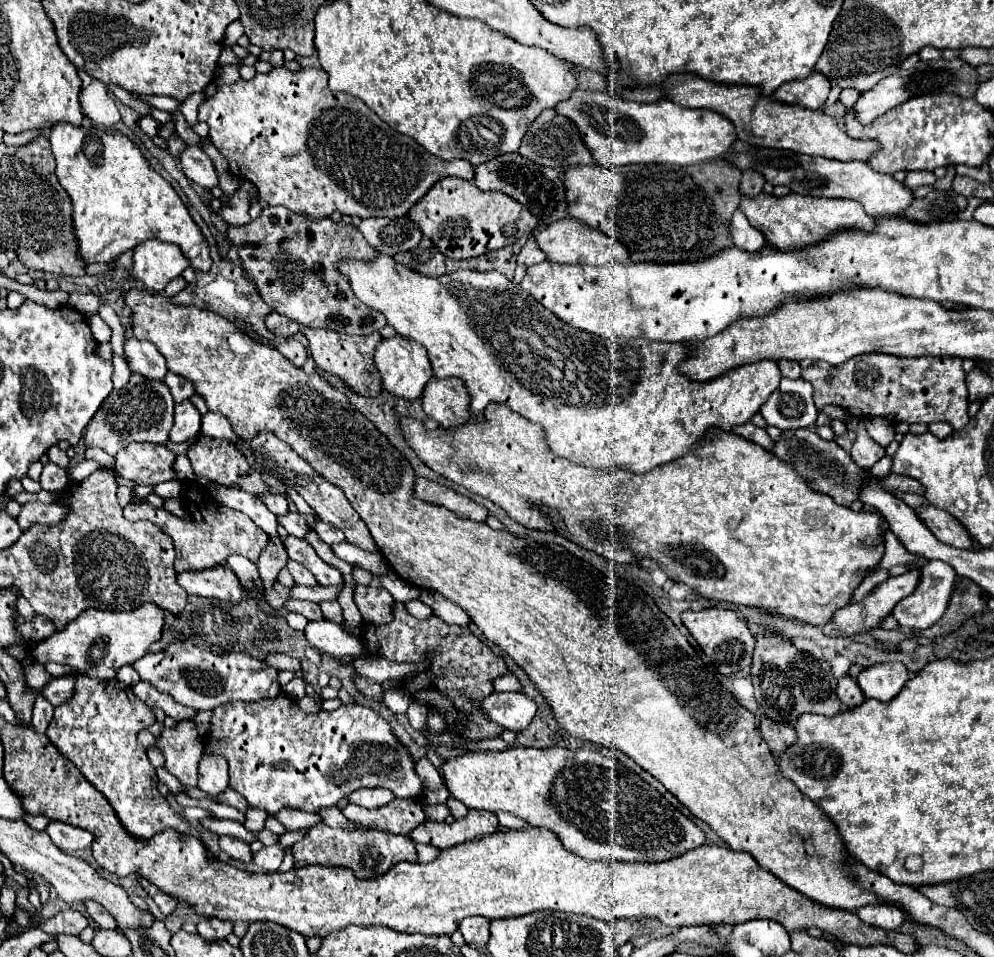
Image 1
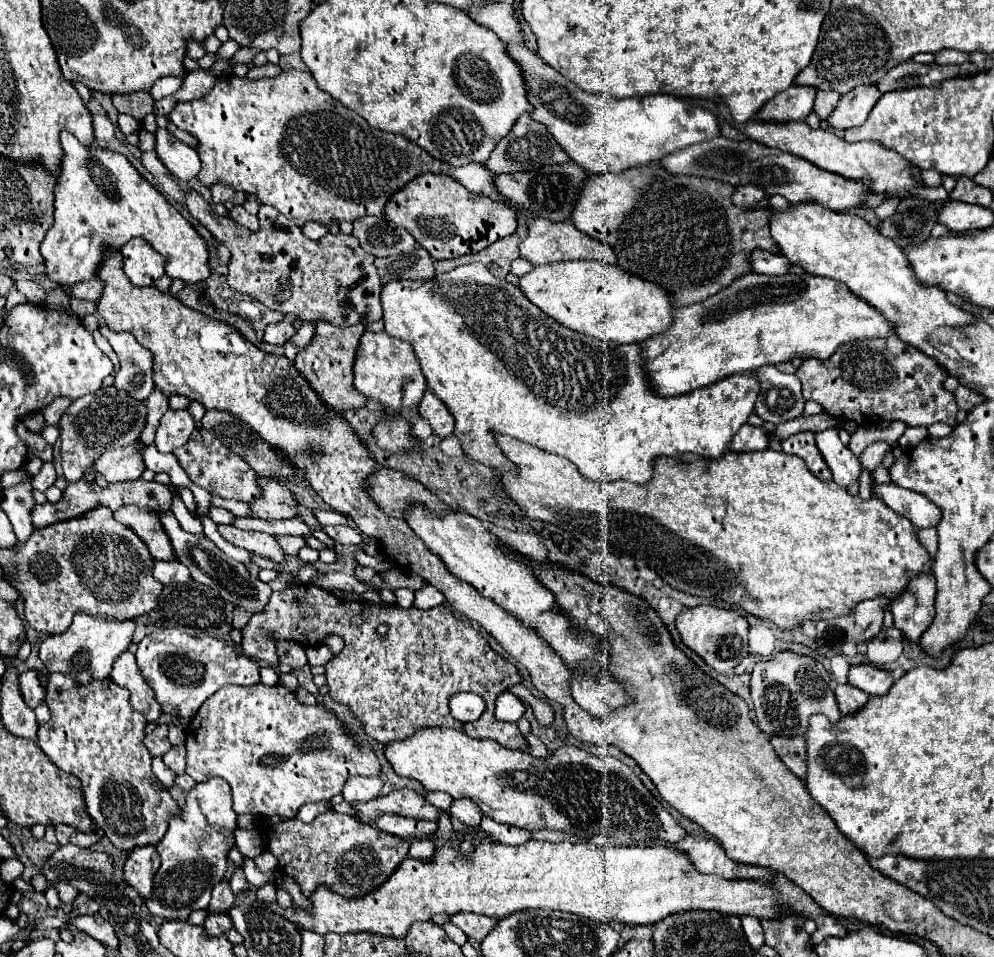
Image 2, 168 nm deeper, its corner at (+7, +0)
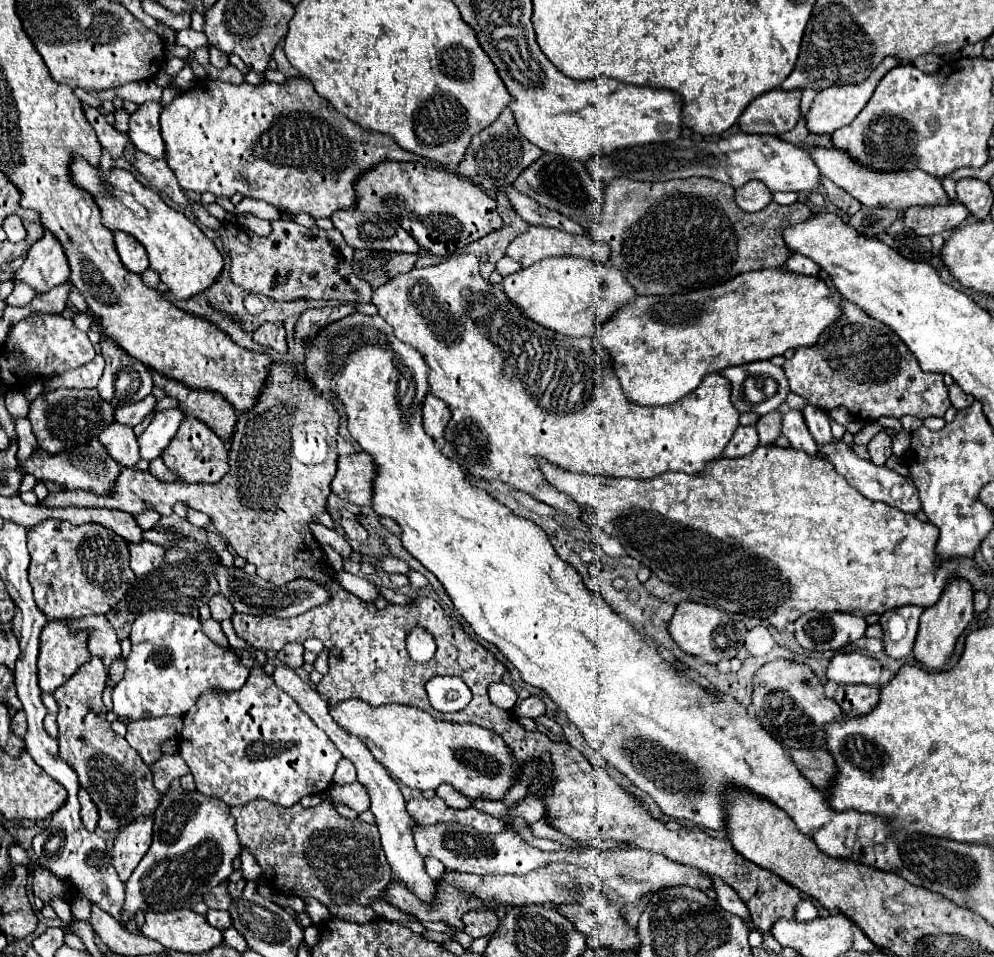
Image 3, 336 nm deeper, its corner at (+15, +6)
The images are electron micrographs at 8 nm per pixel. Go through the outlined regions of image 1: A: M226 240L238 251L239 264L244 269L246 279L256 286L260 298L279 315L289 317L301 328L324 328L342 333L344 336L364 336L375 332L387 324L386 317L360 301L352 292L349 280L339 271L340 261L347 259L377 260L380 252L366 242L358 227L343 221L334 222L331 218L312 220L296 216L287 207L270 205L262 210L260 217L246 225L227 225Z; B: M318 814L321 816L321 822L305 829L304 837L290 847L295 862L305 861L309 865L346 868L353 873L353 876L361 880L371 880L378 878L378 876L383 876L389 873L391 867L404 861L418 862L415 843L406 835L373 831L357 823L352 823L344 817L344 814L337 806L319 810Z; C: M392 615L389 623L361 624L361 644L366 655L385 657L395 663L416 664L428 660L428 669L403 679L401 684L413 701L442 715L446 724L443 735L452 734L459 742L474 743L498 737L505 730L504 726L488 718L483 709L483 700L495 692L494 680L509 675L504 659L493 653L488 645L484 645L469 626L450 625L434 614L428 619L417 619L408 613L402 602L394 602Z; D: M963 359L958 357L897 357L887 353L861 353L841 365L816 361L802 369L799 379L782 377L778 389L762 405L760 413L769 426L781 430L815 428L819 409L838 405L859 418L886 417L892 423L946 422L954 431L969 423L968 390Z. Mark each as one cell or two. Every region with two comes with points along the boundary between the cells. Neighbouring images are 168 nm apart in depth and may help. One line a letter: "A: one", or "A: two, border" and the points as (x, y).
A: one
B: two, border (321, 822), (338, 828), (369, 830)
C: one
D: two, border (801, 375), (812, 385), (812, 399), (818, 410)

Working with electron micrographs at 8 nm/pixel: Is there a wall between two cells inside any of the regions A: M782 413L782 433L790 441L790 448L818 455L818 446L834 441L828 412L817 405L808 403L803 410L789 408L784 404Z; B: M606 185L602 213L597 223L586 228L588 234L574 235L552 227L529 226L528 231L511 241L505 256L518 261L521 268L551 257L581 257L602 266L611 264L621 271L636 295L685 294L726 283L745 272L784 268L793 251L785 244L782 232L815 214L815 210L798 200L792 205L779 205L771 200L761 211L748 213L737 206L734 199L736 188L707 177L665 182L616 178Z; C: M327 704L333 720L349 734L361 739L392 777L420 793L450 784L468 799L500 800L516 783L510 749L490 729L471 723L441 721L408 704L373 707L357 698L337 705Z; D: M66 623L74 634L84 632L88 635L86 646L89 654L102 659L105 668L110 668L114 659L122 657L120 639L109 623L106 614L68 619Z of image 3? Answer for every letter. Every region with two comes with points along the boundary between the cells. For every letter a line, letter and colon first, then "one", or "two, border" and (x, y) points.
A: two, border (802, 410), (801, 414), (805, 426), (818, 445)
B: two, border (587, 234), (596, 240), (601, 240), (608, 247), (609, 263)
C: one
D: one

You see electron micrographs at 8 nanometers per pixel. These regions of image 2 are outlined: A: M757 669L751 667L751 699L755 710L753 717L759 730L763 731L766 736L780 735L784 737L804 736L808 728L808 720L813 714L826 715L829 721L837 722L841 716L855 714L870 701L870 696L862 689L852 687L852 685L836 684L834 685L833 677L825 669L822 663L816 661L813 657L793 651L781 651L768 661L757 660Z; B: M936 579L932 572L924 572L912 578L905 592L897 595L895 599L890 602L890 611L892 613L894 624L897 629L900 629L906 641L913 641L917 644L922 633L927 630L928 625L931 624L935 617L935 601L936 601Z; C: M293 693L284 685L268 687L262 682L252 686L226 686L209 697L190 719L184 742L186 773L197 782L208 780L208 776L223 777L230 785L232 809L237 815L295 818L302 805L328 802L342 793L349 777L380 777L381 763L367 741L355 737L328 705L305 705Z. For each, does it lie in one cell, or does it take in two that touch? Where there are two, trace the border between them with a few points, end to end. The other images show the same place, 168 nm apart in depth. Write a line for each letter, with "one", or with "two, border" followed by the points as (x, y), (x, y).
A: two, border (833, 684), (834, 697), (842, 715)
B: one
C: one

